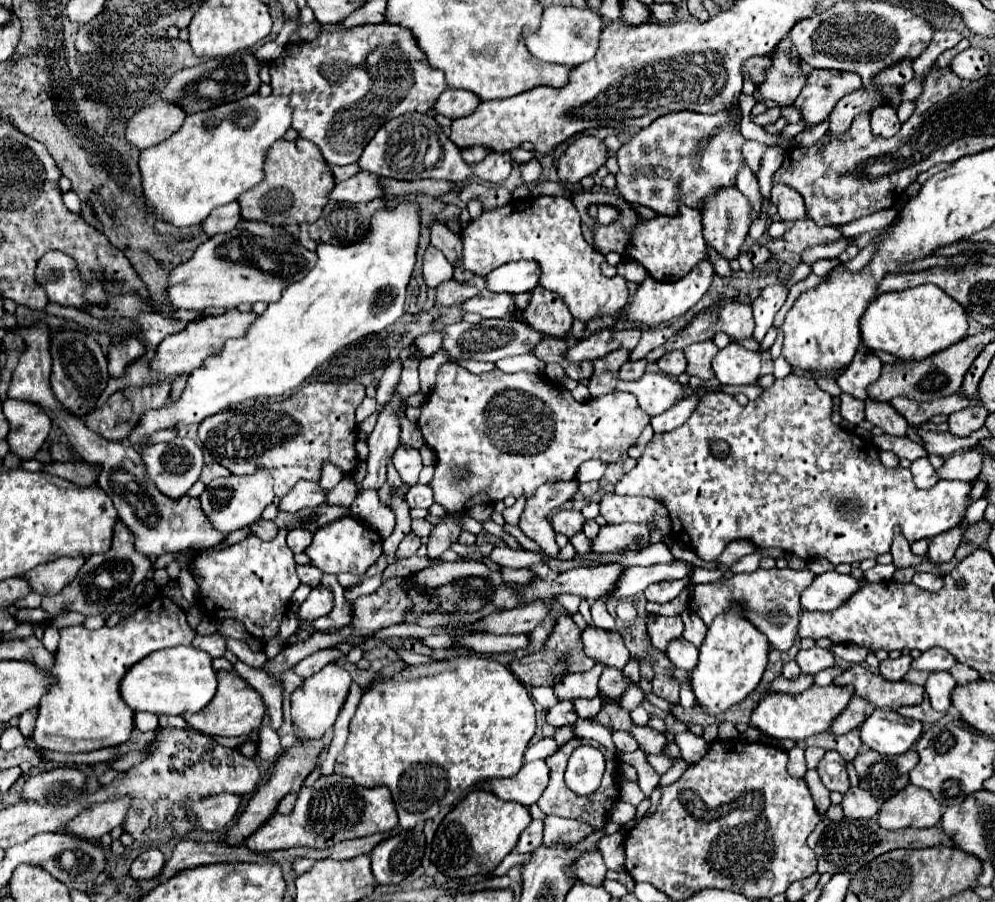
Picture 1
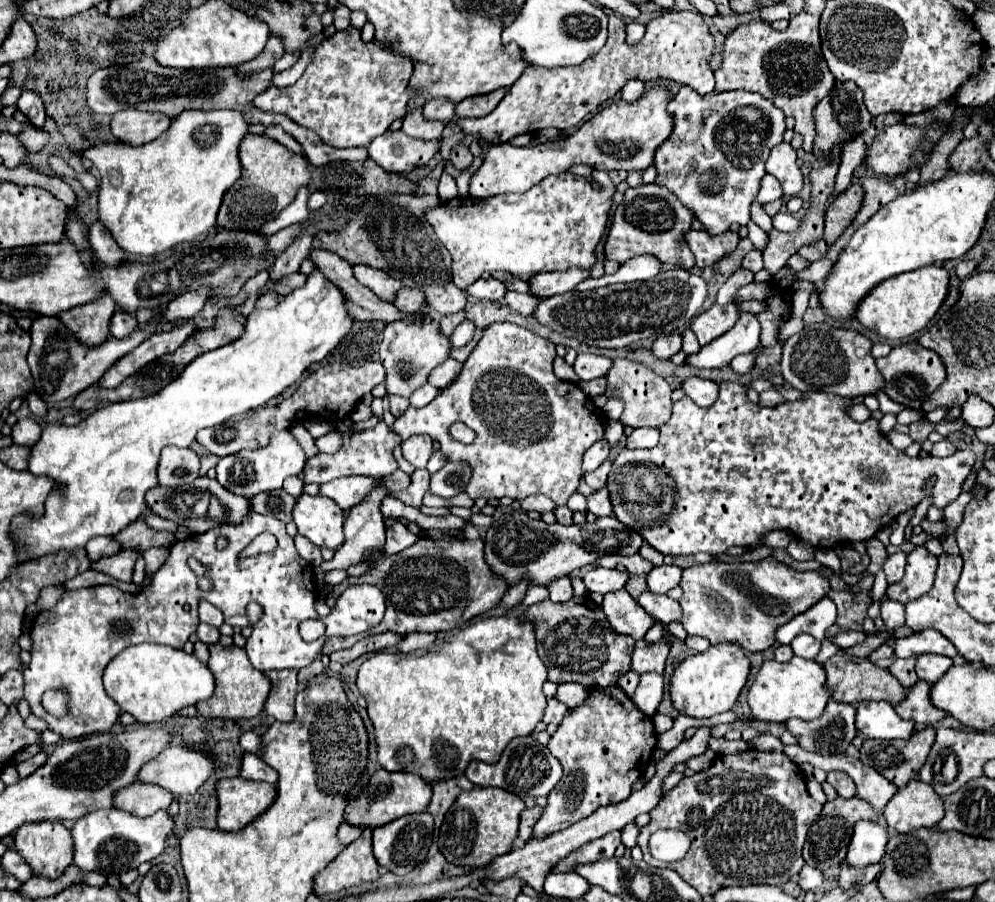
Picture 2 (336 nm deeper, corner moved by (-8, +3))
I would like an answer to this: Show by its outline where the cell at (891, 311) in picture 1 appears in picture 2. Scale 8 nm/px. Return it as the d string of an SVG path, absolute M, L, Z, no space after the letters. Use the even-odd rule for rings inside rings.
M934 264L886 278L858 302L854 316L862 326L874 330L884 338L890 340L908 338L910 334L924 330L924 326L934 318L934 314L938 312L940 304L948 294L948 280L950 280L948 272L942 266Z

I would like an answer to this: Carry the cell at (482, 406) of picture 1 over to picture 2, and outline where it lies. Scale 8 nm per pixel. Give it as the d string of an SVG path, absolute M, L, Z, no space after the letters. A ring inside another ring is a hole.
M496 322L484 330L478 346L470 352L458 378L440 390L440 394L424 408L408 406L392 426L396 434L410 438L412 434L428 434L432 440L440 442L440 450L448 454L448 460L468 462L472 468L472 478L466 492L470 498L502 498L510 496L514 500L526 498L530 494L544 494L552 498L556 506L564 506L568 498L576 492L582 478L582 454L592 442L604 438L604 414L594 402L578 388L578 384L562 382L552 372L552 362L556 358L554 344L532 330L510 322ZM452 422L464 422L478 436L472 444L462 444L450 436Z

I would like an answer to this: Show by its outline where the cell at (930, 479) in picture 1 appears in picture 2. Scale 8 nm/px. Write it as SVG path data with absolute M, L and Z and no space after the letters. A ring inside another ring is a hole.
M940 440L940 442L932 444L932 448L930 448L930 454L932 454L932 456L938 456L938 458L950 456L950 454L954 454L954 452L956 452L956 446L954 446L950 440Z

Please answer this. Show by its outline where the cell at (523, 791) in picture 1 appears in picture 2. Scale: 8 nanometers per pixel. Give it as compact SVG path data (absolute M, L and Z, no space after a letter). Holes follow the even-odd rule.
M520 736L520 738L512 738L510 744L504 748L500 760L496 764L486 764L480 760L472 760L468 764L468 768L464 770L466 778L470 782L474 782L476 786L488 788L488 786L496 786L502 790L508 790L520 798L532 796L546 796L562 778L562 766L560 762L546 750L546 746L542 746L534 736Z

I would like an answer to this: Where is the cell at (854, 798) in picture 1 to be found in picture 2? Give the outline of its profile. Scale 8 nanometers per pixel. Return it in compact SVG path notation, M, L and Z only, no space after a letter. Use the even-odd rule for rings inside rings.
M796 744L784 746L784 754L788 758L792 758L792 762L796 762L796 764L808 762L808 764L822 768L822 770L844 770L856 782L856 790L858 790L856 794L860 798L864 798L866 802L870 802L878 812L888 804L888 800L898 790L882 774L878 774L876 770L864 766L860 760L850 758L846 754L842 754L842 756L820 756L820 754L800 750L800 746L796 746Z

